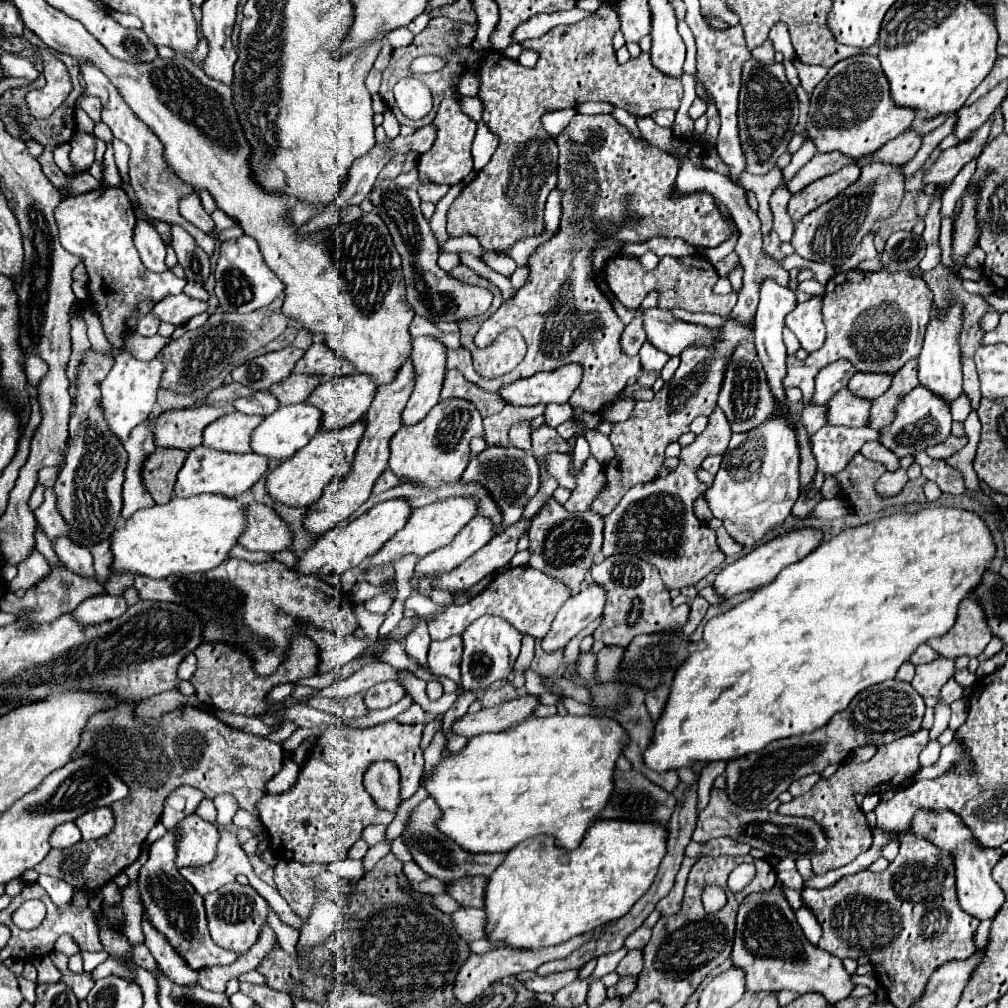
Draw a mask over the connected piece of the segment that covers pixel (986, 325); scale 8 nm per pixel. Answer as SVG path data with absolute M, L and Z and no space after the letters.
M991 310L989 313L986 313L979 322L981 329L985 332L993 330L999 322L1000 314L995 310Z

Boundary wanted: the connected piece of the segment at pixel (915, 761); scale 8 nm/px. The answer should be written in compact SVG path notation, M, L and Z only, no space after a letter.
M921 728L919 733L907 735L899 741L893 741L891 745L879 747L877 753L873 755L873 759L869 759L865 763L847 761L847 763L839 765L839 769L829 779L817 781L811 791L795 797L789 803L779 805L777 811L781 815L815 817L815 821L819 821L819 825L823 825L823 829L827 829L827 839L829 839L827 849L819 857L811 859L815 875L825 875L827 871L847 865L859 853L863 853L871 847L871 829L867 825L863 811L859 809L859 805L855 801L855 794L881 795L891 788L897 789L901 783L907 783L921 769L919 755L927 747L929 741L929 730Z

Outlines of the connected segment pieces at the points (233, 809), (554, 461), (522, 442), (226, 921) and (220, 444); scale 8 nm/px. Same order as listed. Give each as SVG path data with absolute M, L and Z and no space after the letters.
M221 793L221 795L217 795L215 799L213 799L213 803L215 803L215 807L217 807L217 825L219 827L227 827L227 825L231 825L231 821L233 821L233 815L237 813L237 809L239 809L239 805L237 805L237 801L233 799L233 796L229 795L229 793Z
M547 453L543 457L543 463L545 463L547 475L555 477L559 485L563 485L567 489L575 487L575 481L569 475L569 455L565 455L565 453Z
M530 421L515 423L509 430L510 445L531 452Z
M239 883L223 885L223 889L209 893L205 897L205 909L213 941L229 951L235 951L237 955L247 953L257 943L261 927L265 925L267 915L271 911L269 903L251 885L239 885Z
M239 411L227 413L205 429L203 443L219 451L247 453L251 451L251 433L263 419L261 415L245 415Z

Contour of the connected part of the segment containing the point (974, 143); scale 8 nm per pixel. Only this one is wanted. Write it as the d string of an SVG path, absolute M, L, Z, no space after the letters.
M993 115L985 121L985 125L981 125L971 139L967 141L961 141L959 145L947 149L941 153L941 157L937 159L937 163L925 173L925 183L937 183L937 185L943 185L943 183L951 183L953 177L959 173L959 169L977 159L979 153L983 151L985 143L987 143L987 137L989 137L989 131L991 131L991 125L993 125Z

